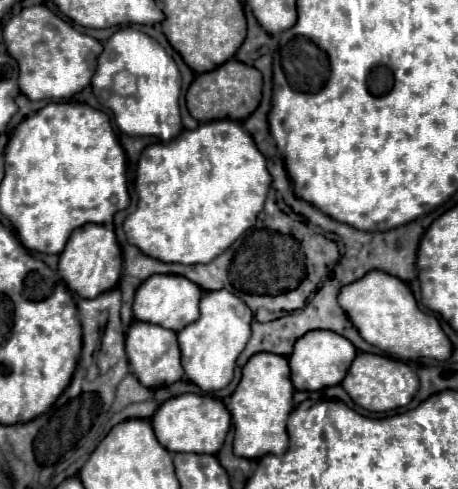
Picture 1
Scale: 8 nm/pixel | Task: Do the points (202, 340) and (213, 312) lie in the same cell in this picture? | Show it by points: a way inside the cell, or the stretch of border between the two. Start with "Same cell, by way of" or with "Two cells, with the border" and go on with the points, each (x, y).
Same cell, by way of (215, 329)

